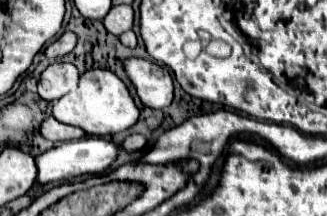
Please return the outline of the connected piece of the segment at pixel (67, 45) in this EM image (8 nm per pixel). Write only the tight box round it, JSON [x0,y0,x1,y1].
[44,31,76,59]

